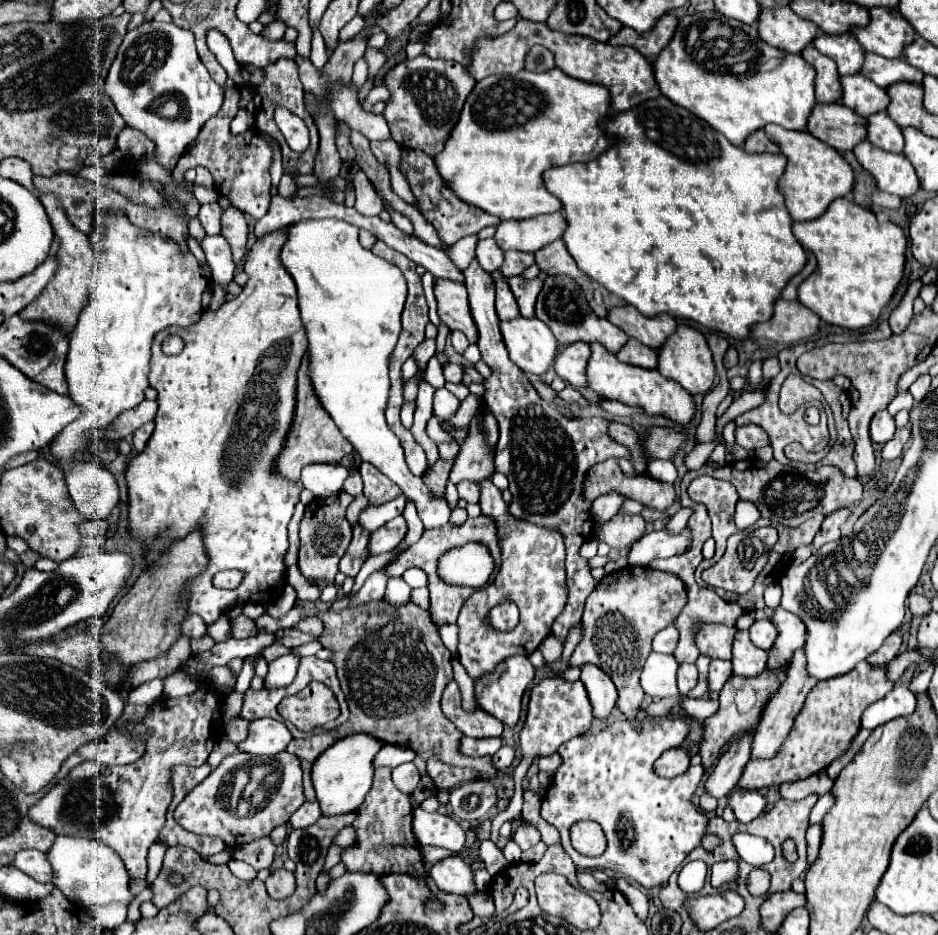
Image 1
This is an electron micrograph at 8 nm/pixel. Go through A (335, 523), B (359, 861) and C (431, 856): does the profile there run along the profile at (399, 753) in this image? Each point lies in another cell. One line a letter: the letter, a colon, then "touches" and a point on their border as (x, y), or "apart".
A: apart
B: touches (383, 767)
C: apart

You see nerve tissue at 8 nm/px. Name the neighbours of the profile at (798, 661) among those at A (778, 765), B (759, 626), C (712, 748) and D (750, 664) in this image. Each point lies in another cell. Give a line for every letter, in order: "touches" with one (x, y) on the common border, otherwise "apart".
A: touches (790, 728)
B: apart
C: touches (773, 695)
D: apart

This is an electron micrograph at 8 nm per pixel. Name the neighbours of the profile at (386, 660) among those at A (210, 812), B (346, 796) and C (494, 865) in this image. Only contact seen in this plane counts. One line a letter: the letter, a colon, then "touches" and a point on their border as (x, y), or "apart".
A: touches (302, 771)
B: touches (331, 746)
C: apart

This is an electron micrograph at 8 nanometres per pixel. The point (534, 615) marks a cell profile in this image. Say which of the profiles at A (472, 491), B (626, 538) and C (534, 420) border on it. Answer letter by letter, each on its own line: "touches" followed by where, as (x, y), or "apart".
A: touches (479, 492)
B: apart
C: touches (563, 561)

